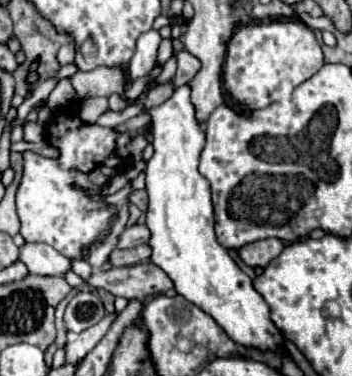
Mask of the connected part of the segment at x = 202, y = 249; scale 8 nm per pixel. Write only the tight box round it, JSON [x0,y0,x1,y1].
[146,85,282,351]

